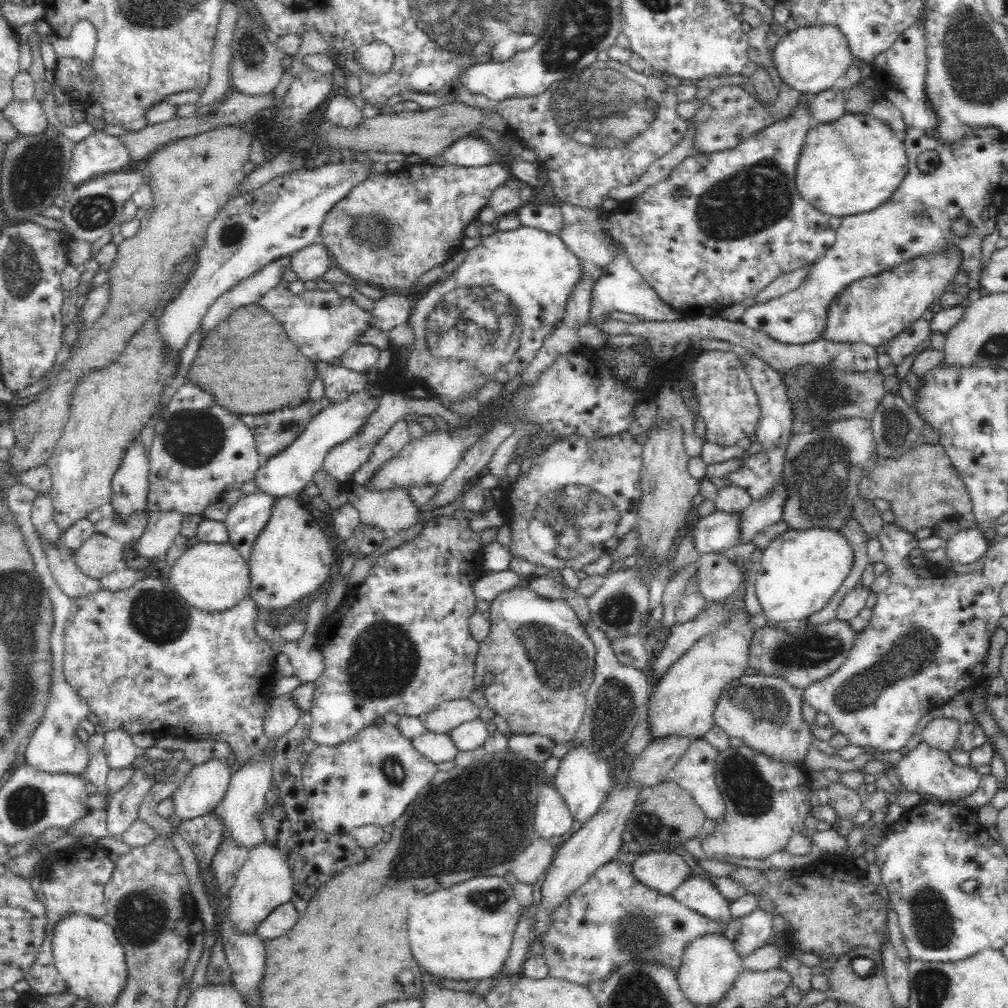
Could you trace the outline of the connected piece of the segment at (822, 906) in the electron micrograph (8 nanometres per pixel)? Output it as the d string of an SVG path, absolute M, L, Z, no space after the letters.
M832 854L831 857L816 859L801 868L770 868L763 873L769 885L757 894L758 908L772 915L782 914L785 921L790 923L791 928L785 930L783 936L792 948L800 948L802 952L811 952L821 960L833 962L854 946L867 946L878 952L882 940L889 938L885 902L876 893L876 885L868 880L863 864L853 857L848 859Z

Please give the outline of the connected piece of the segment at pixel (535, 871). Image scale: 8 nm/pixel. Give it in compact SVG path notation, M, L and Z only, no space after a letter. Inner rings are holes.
M534 836L532 842L512 862L512 872L520 882L537 887L553 860L556 847L547 838Z

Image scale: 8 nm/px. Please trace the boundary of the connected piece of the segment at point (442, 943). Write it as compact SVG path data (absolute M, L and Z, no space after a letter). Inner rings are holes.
M476 876L476 878L470 878L462 884L454 884L452 888L446 888L446 890L438 890L438 892L432 892L432 894L426 894L424 898L420 898L414 906L408 908L408 934L410 934L410 948L412 948L412 954L416 958L416 962L420 964L421 968L425 968L427 972L435 976L435 978L450 978L450 980L479 980L490 979L492 974L496 974L502 964L509 957L509 950L511 949L511 942L513 940L514 928L516 928L516 922L518 922L520 904L516 899L513 886L510 885L502 876Z

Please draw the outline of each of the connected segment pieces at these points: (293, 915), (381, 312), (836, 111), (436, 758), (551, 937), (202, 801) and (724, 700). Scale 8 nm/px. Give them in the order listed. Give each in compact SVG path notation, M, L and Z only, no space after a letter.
M291 900L282 902L256 926L255 932L263 941L278 938L286 934L286 931L290 930L300 917L298 909Z
M387 292L374 304L371 326L386 332L406 323L413 310L406 292Z
M832 86L812 97L811 123L816 126L818 122L834 122L846 111L847 90Z
M428 730L412 738L411 743L418 753L423 754L434 764L452 761L459 751L449 734L433 733Z
M614 858L600 866L590 876L588 882L575 890L551 914L549 929L543 934L543 957L549 966L549 975L563 978L580 985L588 985L593 981L602 981L602 977L610 974L610 970L618 968L622 962L640 960L640 962L661 962L672 970L678 971L682 950L686 944L698 936L720 933L726 930L730 920L714 920L687 906L680 904L670 895L660 894L656 889L642 884L632 875L630 864L620 858Z
M215 757L194 765L171 796L174 814L190 819L213 811L227 792L231 765L227 758Z
M742 674L740 678L726 682L716 700L712 718L716 726L731 737L740 738L744 745L778 761L800 766L804 764L808 744L812 742L810 728L802 716L801 693L801 690L778 676Z

